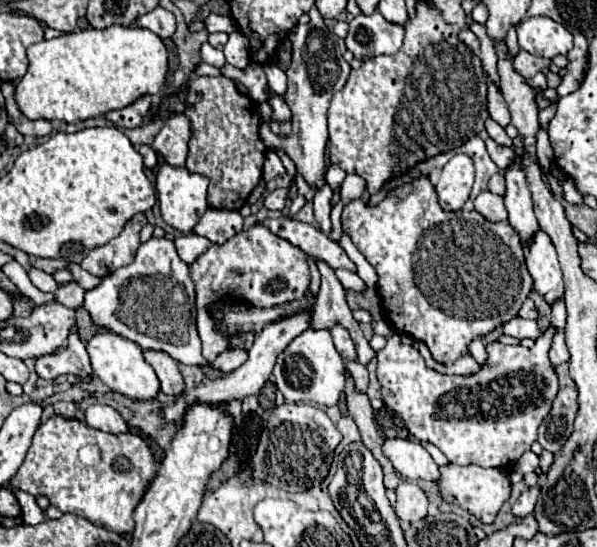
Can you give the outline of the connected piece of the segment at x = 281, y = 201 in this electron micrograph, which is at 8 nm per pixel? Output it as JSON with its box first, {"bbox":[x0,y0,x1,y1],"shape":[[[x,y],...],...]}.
{"bbox":[263,188,287,210],"shape":[[[279,188],[279,190],[273,190],[265,196],[263,200],[263,206],[267,210],[283,210],[285,208],[285,202],[287,202],[287,190],[285,188]]]}

